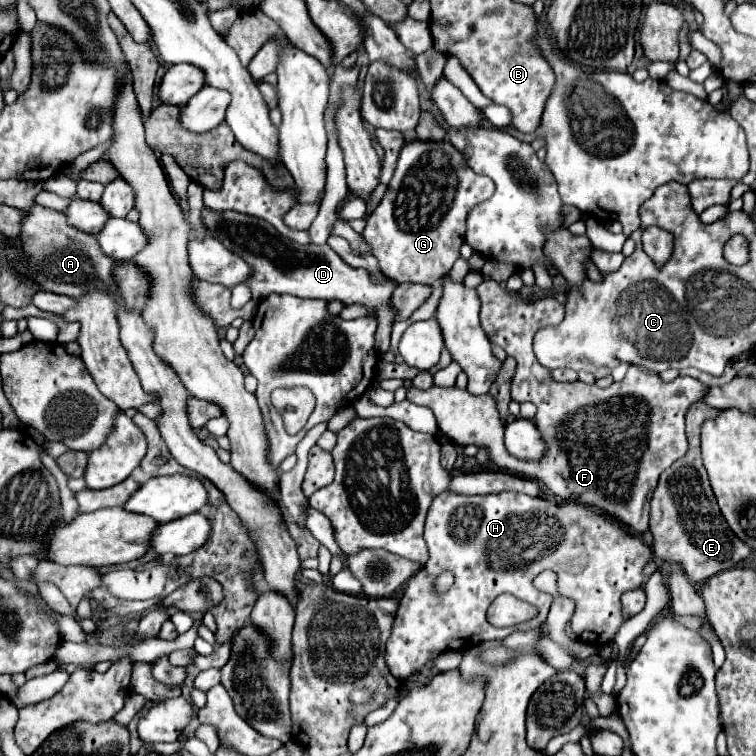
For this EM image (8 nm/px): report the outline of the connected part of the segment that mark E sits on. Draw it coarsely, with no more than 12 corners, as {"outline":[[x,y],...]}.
{"outline":[[717,409],[685,415],[689,451],[659,477],[653,553],[693,583],[751,549],[729,529],[699,451]]}

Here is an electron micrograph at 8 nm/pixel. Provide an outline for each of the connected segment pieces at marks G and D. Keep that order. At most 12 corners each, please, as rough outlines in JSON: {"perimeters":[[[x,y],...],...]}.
{"perimeters":[[[447,141],[405,143],[363,237],[435,285],[495,183]],[[207,211],[201,221],[271,293],[361,303],[389,349],[397,283],[371,283],[327,243],[303,247],[267,221]]]}

